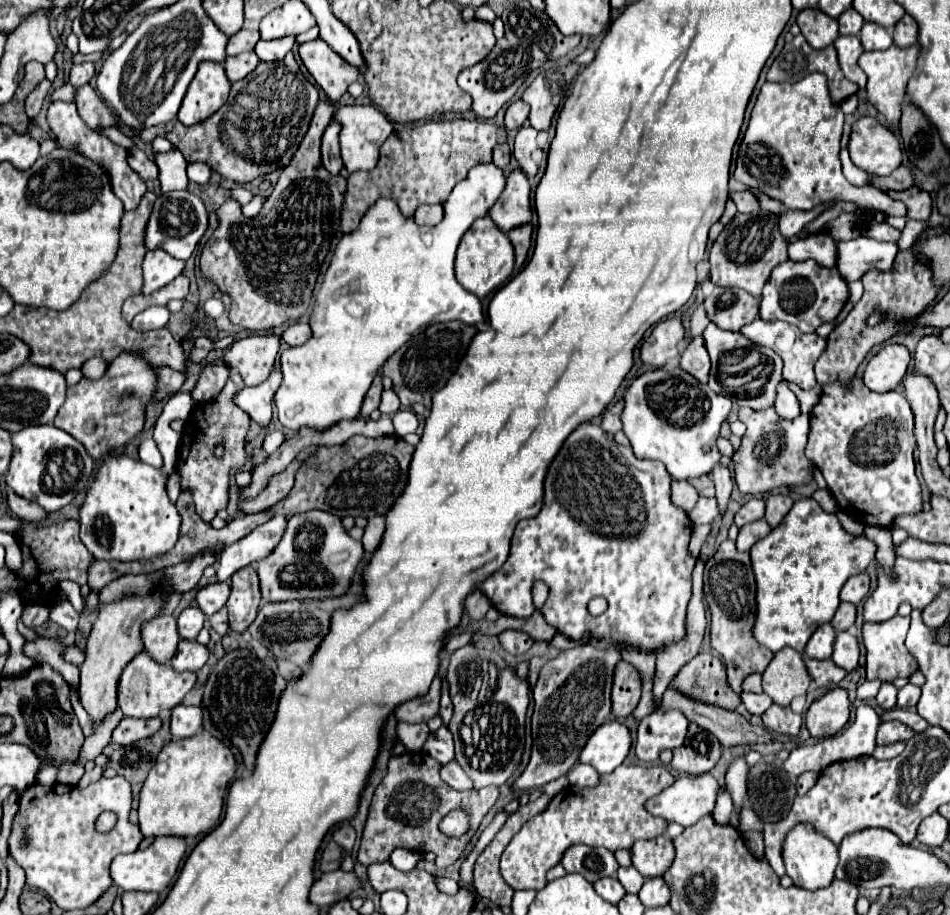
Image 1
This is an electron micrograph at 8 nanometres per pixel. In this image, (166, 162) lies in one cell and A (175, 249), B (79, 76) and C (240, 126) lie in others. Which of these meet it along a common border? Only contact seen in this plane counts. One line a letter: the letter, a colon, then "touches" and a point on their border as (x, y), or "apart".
A: touches (173, 190)
B: apart
C: touches (181, 153)

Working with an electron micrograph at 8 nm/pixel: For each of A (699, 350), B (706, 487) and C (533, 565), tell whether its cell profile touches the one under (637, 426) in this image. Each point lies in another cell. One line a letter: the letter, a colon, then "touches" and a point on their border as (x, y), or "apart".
A: touches (690, 374)
B: touches (697, 476)
C: touches (652, 459)

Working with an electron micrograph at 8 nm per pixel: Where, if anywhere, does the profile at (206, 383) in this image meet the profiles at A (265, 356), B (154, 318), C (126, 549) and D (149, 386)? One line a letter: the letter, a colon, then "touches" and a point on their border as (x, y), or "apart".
A: touches (225, 363)
B: apart
C: touches (193, 399)
D: apart

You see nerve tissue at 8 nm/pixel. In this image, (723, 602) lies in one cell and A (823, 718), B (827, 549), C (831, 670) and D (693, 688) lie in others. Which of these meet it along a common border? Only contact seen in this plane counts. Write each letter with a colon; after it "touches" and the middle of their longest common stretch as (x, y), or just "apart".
A: apart
B: touches (756, 607)
C: apart
D: touches (725, 672)

